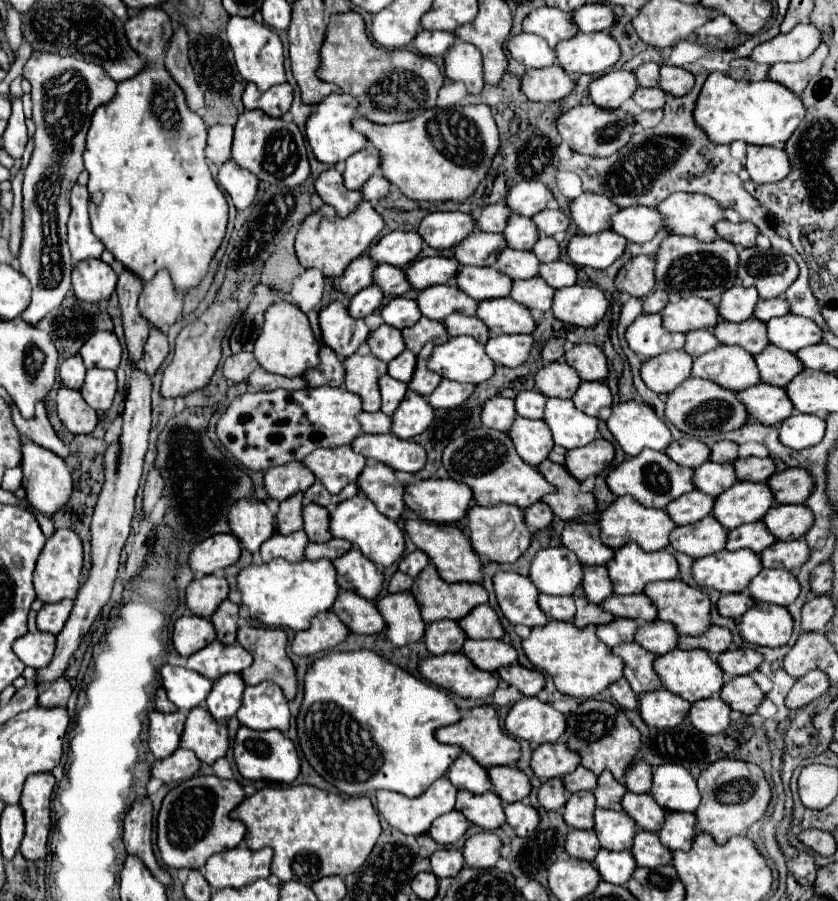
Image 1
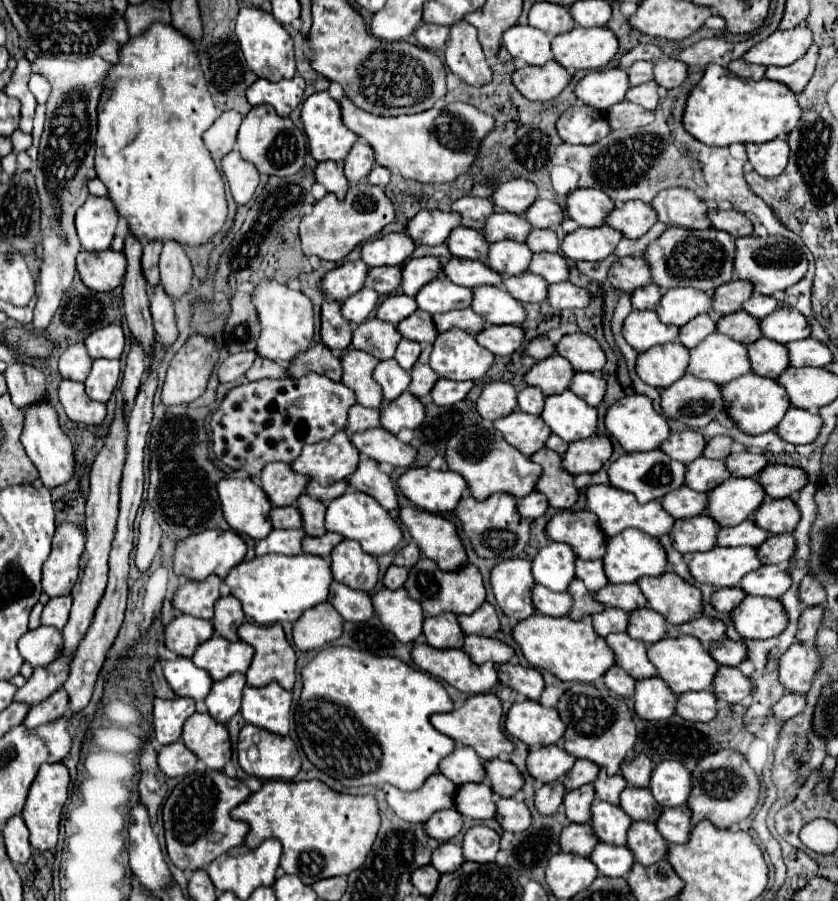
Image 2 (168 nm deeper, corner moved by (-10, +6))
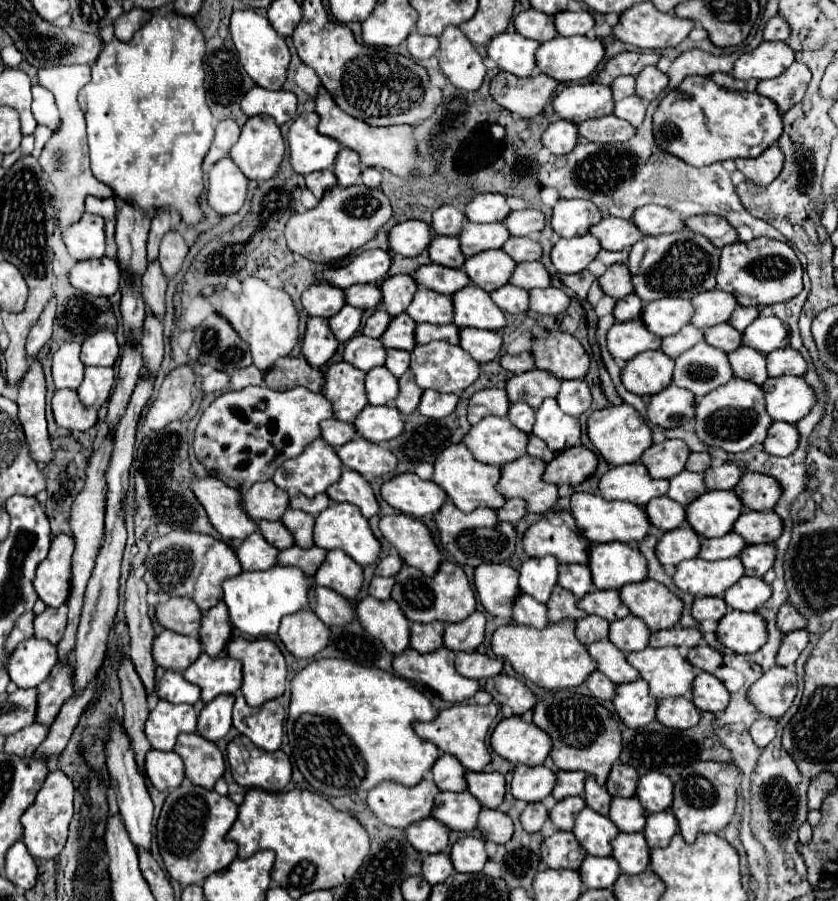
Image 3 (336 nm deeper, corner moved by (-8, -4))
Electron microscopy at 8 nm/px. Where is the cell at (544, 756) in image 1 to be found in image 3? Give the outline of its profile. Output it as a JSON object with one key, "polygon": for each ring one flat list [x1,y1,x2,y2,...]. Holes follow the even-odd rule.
{"polygon":[[517,764,511,782,511,792,517,800,541,802,545,796,551,794,555,780,557,780,555,772,547,766]]}

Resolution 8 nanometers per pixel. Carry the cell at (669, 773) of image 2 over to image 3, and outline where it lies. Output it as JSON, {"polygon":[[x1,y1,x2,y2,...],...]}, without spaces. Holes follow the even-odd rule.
{"polygon":[[649,772,639,778,637,798,643,808,651,812,665,812,673,804,673,780,661,772]]}

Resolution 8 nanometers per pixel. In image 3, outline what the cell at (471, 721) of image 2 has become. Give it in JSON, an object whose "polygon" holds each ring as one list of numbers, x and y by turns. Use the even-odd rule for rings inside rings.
{"polygon":[[495,702,485,704,485,706,479,706,479,704,455,704,455,706,447,708,447,710,443,710,431,722,415,722,413,730,421,738,433,742,441,752,459,758,459,762,467,770,483,772,491,764,491,750,487,748,487,734,489,734,489,728,491,728,497,712,499,712,499,706]]}

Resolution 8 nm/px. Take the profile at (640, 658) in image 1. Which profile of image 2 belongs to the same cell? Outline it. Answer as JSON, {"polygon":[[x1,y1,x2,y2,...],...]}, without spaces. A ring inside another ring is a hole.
{"polygon":[[609,634,605,640,615,654,615,664,629,676,641,680,657,674,655,666,647,658,647,646,643,642,637,642,627,634]]}

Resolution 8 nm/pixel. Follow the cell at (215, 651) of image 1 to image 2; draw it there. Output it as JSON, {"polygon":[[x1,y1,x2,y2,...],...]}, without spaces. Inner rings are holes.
{"polygon":[[213,636,195,650,191,660,207,670,213,680,223,680,233,672,245,672,253,660,253,650,245,642,227,642]]}

